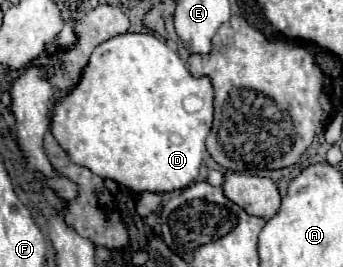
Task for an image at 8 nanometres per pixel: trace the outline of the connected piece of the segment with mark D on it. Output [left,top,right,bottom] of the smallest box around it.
[52,33,214,193]

